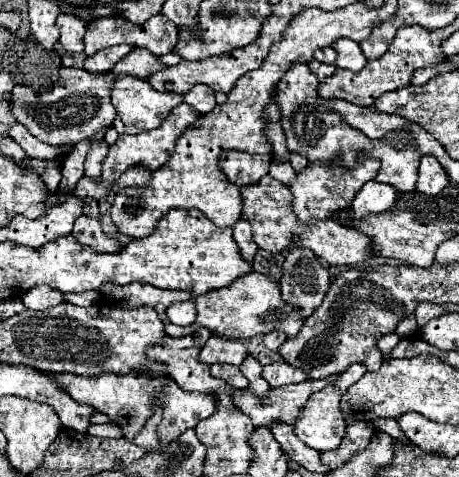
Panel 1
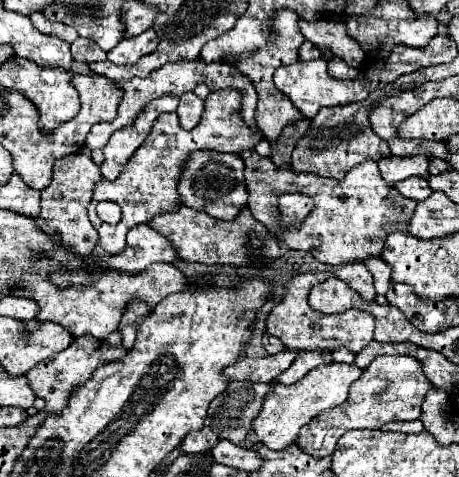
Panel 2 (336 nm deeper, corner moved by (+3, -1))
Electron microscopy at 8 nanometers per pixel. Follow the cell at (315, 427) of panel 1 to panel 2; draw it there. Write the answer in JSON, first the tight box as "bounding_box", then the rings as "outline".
{"bounding_box":[254,363,362,451],"outline":[[[328,363],[322,367],[312,369],[304,379],[300,379],[294,385],[274,385],[274,391],[264,399],[262,411],[258,419],[254,421],[254,433],[258,439],[272,451],[282,451],[284,447],[292,445],[298,441],[300,429],[310,423],[316,415],[322,411],[336,407],[346,401],[350,385],[362,375],[362,369],[356,365],[346,365],[346,363]]]}

